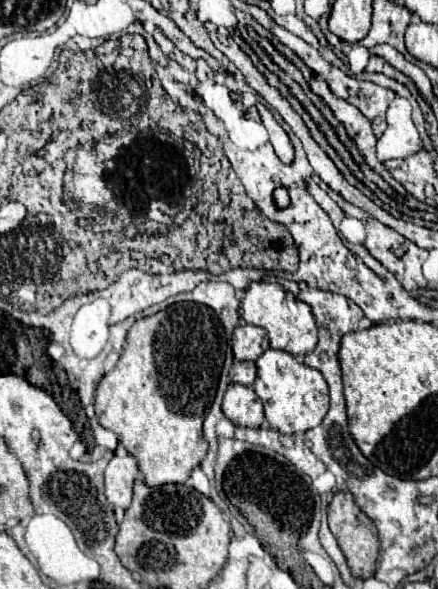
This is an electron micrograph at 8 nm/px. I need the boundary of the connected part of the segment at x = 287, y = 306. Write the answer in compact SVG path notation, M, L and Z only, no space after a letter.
M253 282L241 300L241 318L247 324L265 328L269 334L269 344L275 350L285 350L293 356L305 356L317 346L317 326L311 308L305 302L287 300L287 294L279 284Z

